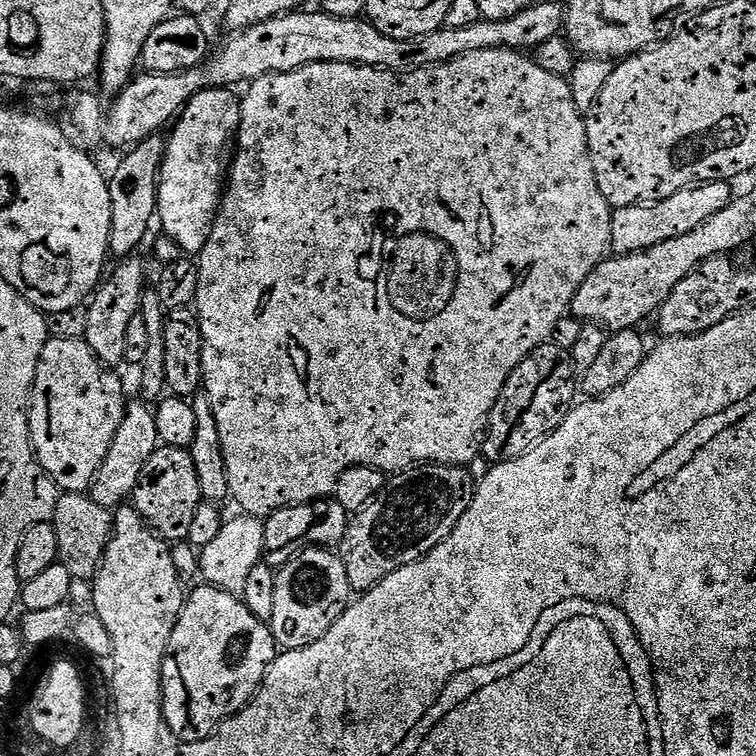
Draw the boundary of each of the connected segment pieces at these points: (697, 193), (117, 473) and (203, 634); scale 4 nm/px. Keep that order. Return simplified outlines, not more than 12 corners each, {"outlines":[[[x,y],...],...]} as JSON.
{"outlines":[[[727,180],[615,209],[611,251],[682,238],[726,210]],[[129,403],[90,495],[115,510],[160,444],[156,413]],[[237,593],[185,599],[171,651],[196,734],[252,703],[278,655]]]}

